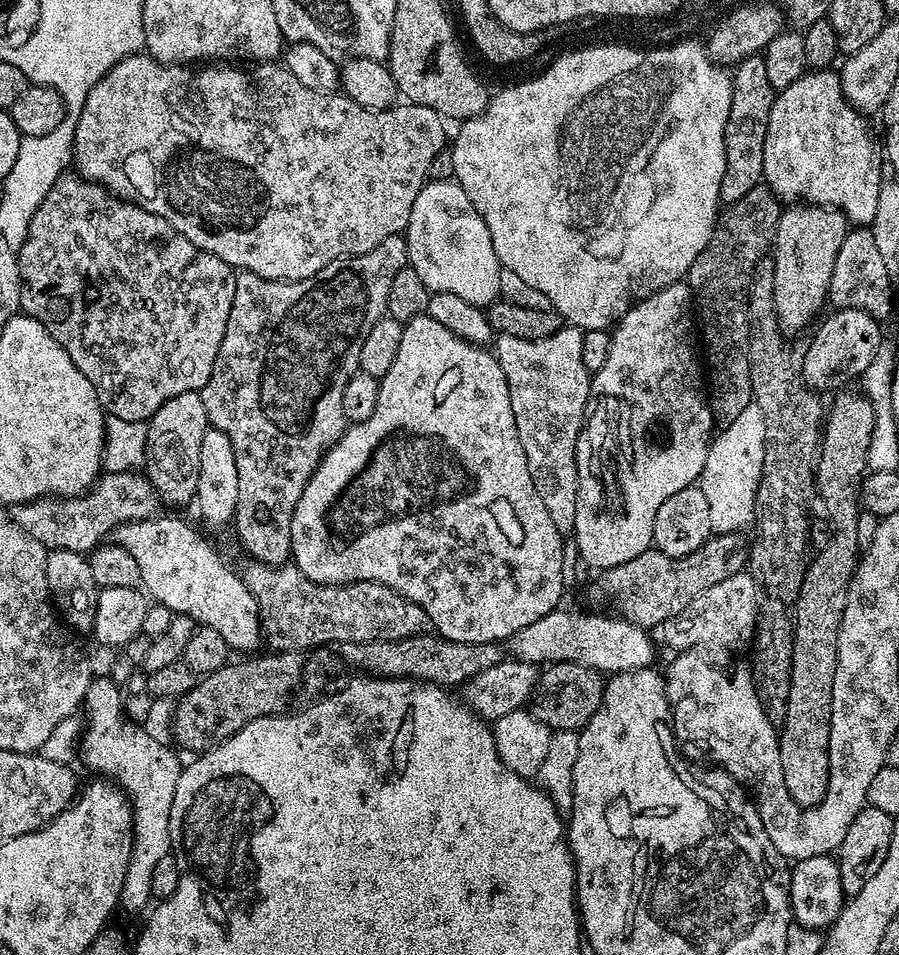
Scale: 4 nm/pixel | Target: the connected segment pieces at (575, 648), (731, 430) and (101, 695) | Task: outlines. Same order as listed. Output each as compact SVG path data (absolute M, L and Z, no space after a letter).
M557 610L530 622L507 641L513 657L527 664L547 666L553 662L569 660L582 666L590 666L601 674L629 672L649 667L652 661L652 640L647 631L628 620L615 615L587 616L584 612L564 612Z
M756 403L746 406L730 426L719 429L713 435L706 454L706 466L702 470L698 487L706 494L706 502L710 502L710 518L713 529L725 527L724 512L736 512L740 508L740 492L754 494L758 490L758 482L762 478L762 458L766 442L766 426L762 418L762 410Z
M97 675L93 679L86 701L86 708L92 713L83 725L78 756L84 759L85 766L92 774L99 774L116 784L132 804L132 853L119 907L128 912L143 913L152 900L150 877L159 860L172 852L170 805L174 803L174 790L178 787L182 760L176 757L175 747L152 738L143 723L128 719L125 697L120 696L120 692L121 685L114 683L107 675Z

